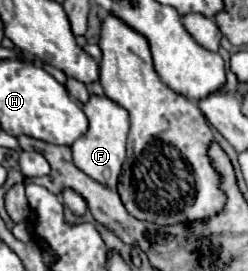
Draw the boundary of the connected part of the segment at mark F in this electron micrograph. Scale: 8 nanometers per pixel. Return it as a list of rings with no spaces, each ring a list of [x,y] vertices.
[[[90,94],[88,102],[78,102],[82,112],[88,118],[88,130],[72,144],[72,154],[76,166],[86,172],[90,178],[106,184],[108,188],[116,188],[122,164],[126,160],[126,136],[130,130],[130,120],[126,108],[110,100],[108,96]]]

